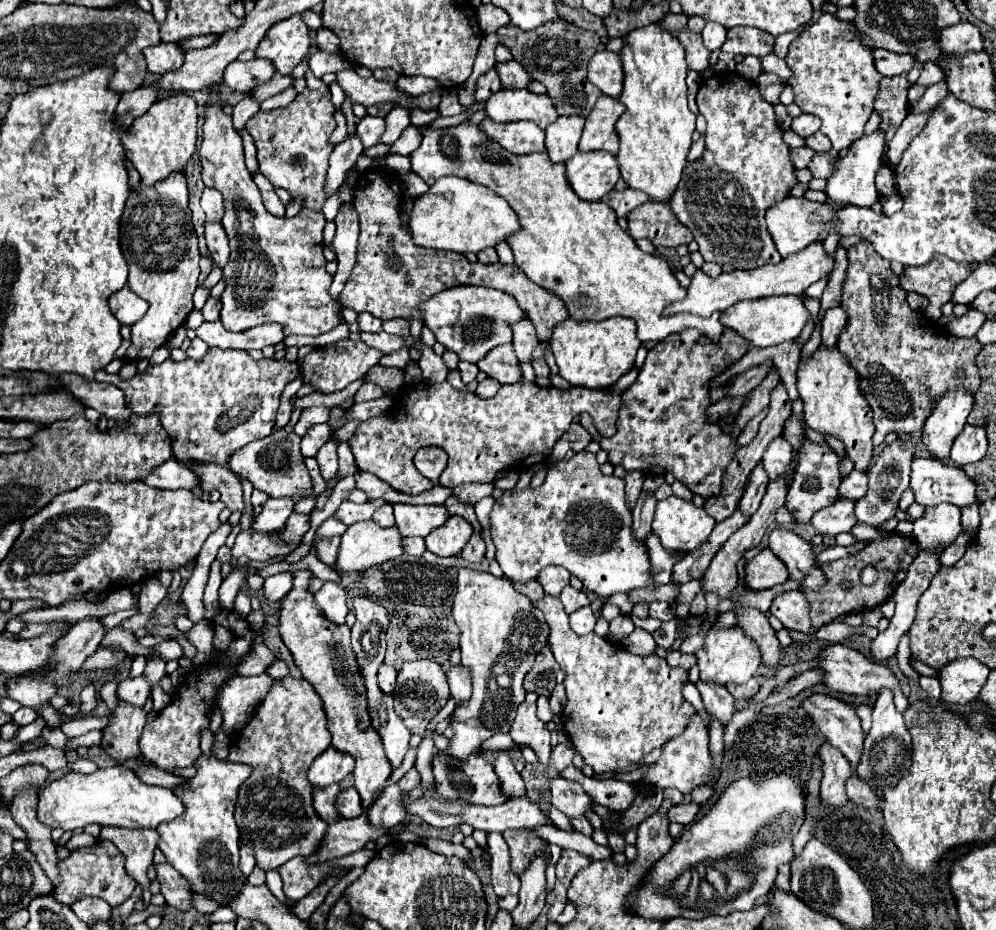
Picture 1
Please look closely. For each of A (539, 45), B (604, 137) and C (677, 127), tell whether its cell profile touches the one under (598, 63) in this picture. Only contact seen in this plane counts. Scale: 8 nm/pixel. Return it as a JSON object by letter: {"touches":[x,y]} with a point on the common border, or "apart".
{"A":{"touches":[589,79]},"B":{"touches":[609,95]},"C":{"touches":[622,73]}}

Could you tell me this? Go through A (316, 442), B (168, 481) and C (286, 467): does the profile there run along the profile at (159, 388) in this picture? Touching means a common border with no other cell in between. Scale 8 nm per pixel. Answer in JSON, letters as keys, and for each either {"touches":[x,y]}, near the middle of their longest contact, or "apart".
{"A":"apart","B":{"touches":[180,462]},"C":{"touches":[245,446]}}

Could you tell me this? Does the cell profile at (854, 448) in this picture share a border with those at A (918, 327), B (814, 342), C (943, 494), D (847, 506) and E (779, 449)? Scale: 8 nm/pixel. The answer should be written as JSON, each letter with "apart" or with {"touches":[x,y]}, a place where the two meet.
{"A":{"touches":[861,391]},"B":{"touches":[811,355]},"C":"apart","D":"apart","E":"apart"}

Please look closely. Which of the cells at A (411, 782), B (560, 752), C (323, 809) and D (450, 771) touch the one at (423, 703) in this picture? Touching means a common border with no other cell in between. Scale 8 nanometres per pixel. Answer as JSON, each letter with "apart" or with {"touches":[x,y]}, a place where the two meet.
{"A":"apart","B":"apart","C":"apart","D":"apart"}

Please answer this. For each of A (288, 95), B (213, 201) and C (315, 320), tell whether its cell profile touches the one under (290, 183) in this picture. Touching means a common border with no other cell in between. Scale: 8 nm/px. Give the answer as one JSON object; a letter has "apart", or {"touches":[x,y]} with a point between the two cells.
{"A":{"touches":[280,107]},"B":"apart","C":{"touches":[311,209]}}

